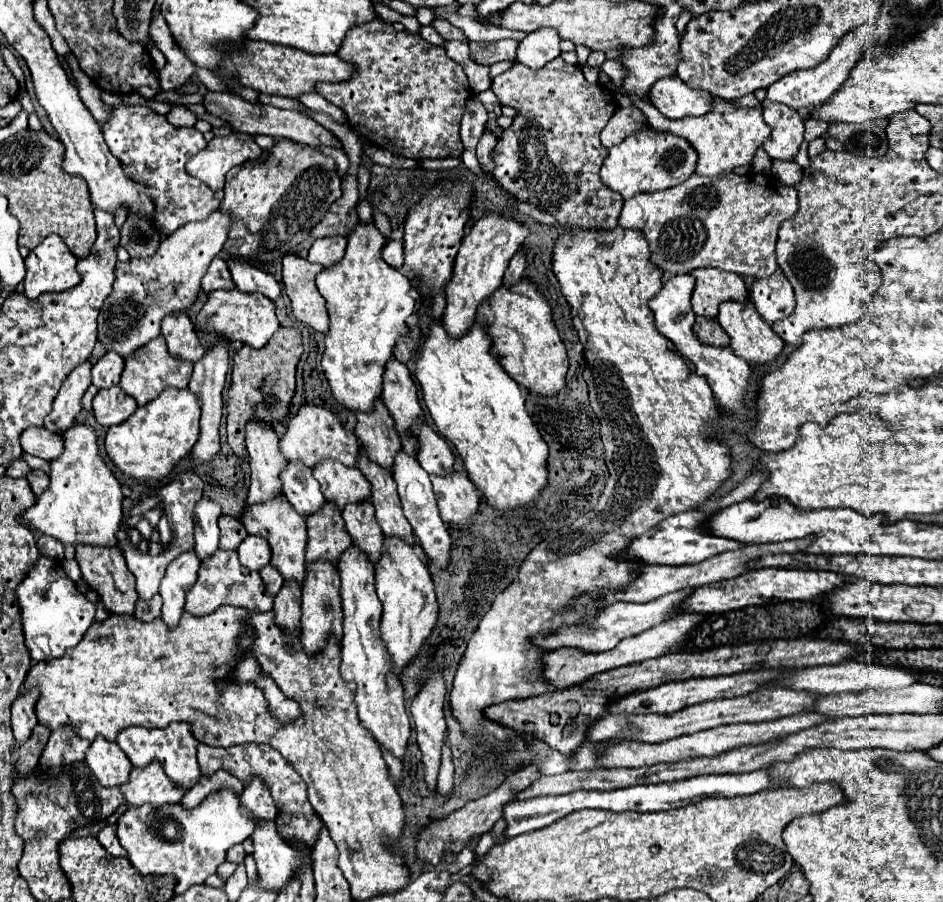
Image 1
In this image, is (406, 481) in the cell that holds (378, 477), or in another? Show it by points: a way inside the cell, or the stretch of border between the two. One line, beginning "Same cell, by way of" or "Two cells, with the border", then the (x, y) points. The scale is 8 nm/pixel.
Two cells, with the border (392, 471), (394, 483), (396, 483), (397, 485), (397, 492), (403, 507), (405, 518), (409, 521), (410, 527), (412, 527), (413, 529), (414, 537)

